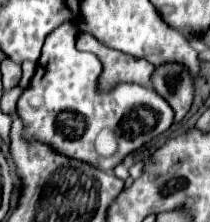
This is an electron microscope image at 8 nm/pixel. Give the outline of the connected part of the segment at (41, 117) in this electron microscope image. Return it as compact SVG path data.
M64 22L60 24L54 32L48 34L42 56L36 66L36 74L30 82L30 86L24 90L24 94L18 100L18 114L22 116L26 124L26 138L42 140L50 146L54 146L58 152L78 158L84 162L90 162L92 166L98 166L100 170L112 170L116 164L114 173L117 178L125 181L129 177L129 172L123 164L120 164L128 154L136 152L150 140L154 140L158 134L166 132L172 124L174 112L172 108L158 96L156 90L144 88L138 84L122 84L114 88L112 92L100 94L96 90L98 76L102 72L100 60L90 54L90 52L78 52L76 50L76 36L78 36L78 26L76 22Z

